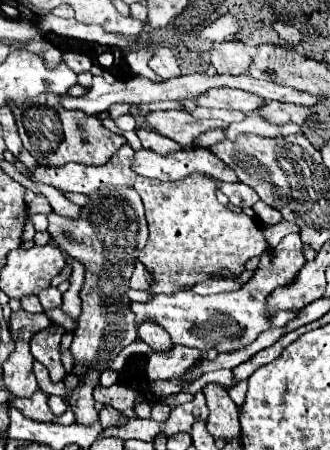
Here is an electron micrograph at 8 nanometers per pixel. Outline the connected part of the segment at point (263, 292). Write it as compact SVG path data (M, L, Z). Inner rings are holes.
M290 233L280 241L278 247L262 253L260 265L254 271L252 279L238 291L202 297L186 289L172 295L156 295L148 303L132 303L132 311L136 315L136 323L142 323L144 319L156 319L156 323L160 323L170 333L172 343L196 347L204 353L208 353L210 349L216 349L218 353L244 349L254 343L262 331L286 327L292 319L296 319L296 315L300 315L300 311L276 311L274 315L270 315L268 297L274 289L294 283L296 275L304 267L304 261L306 257L302 239L298 233Z

